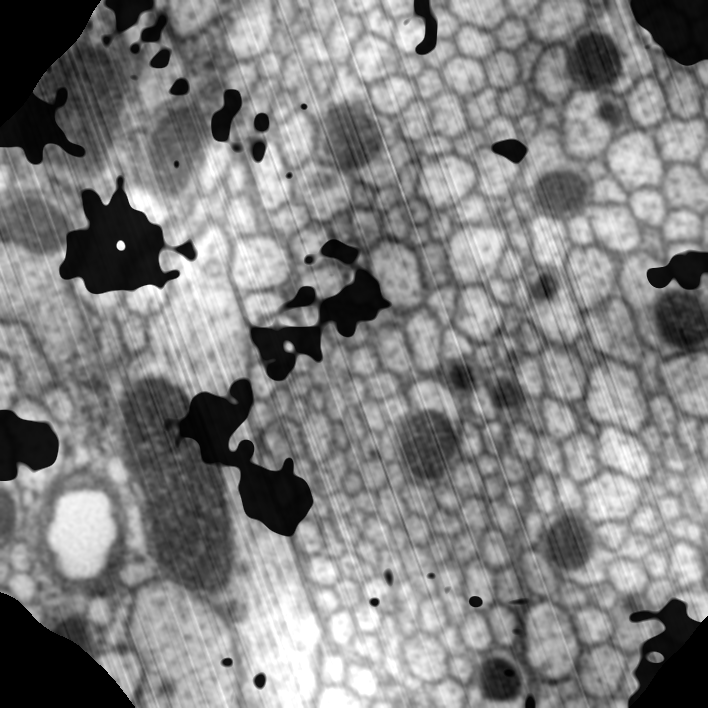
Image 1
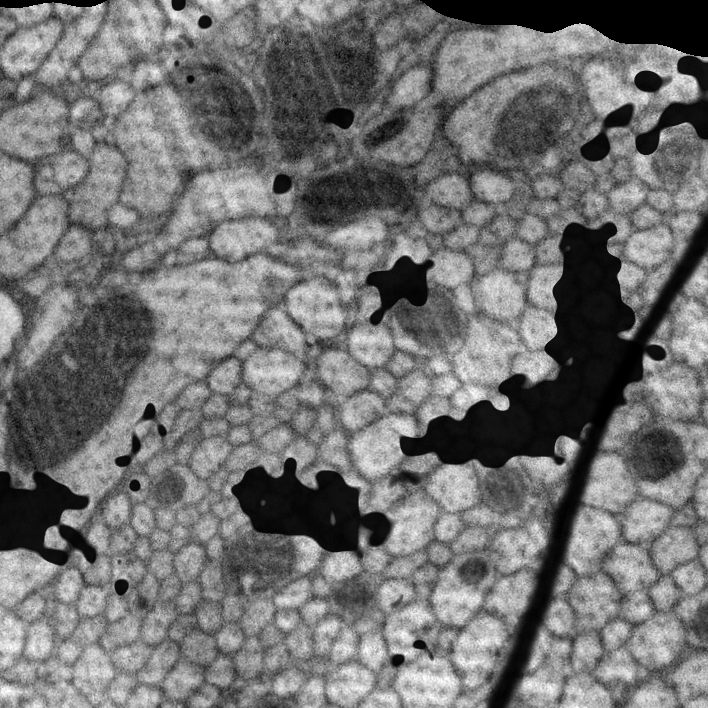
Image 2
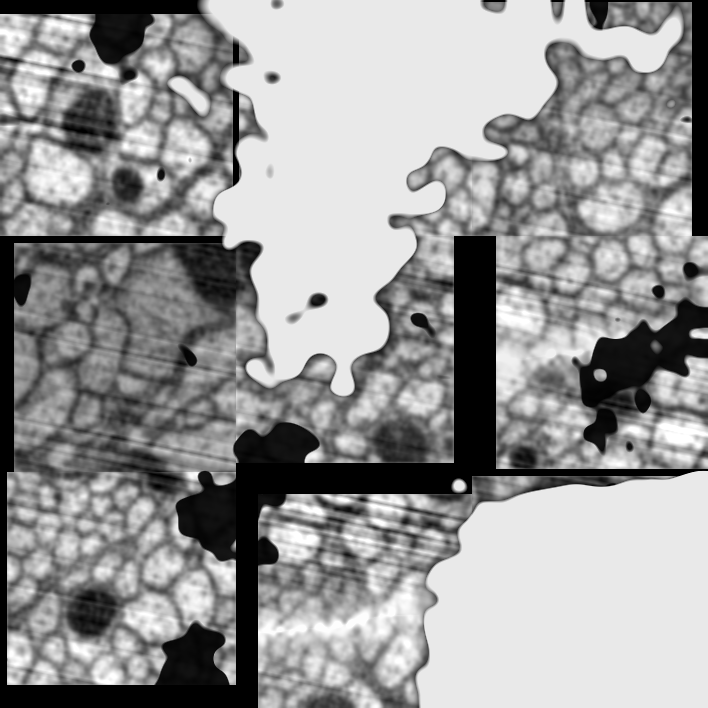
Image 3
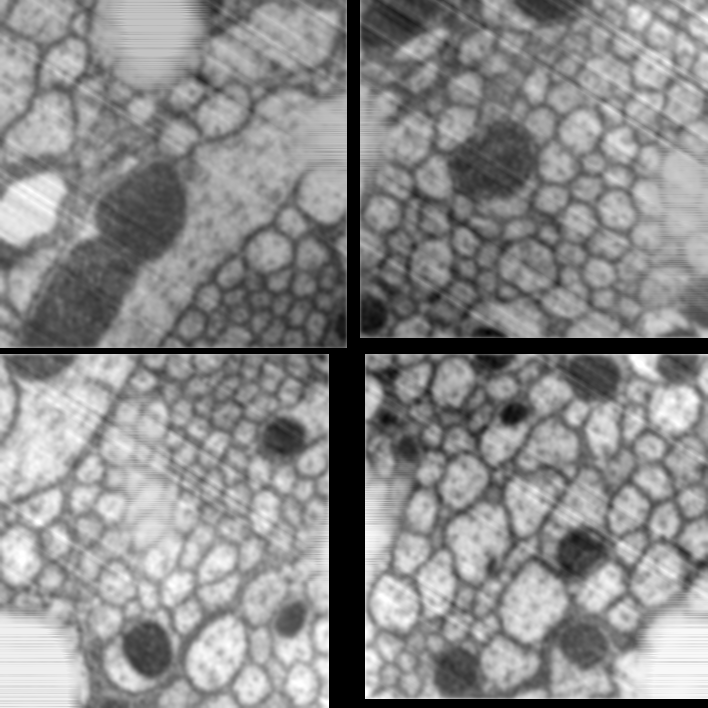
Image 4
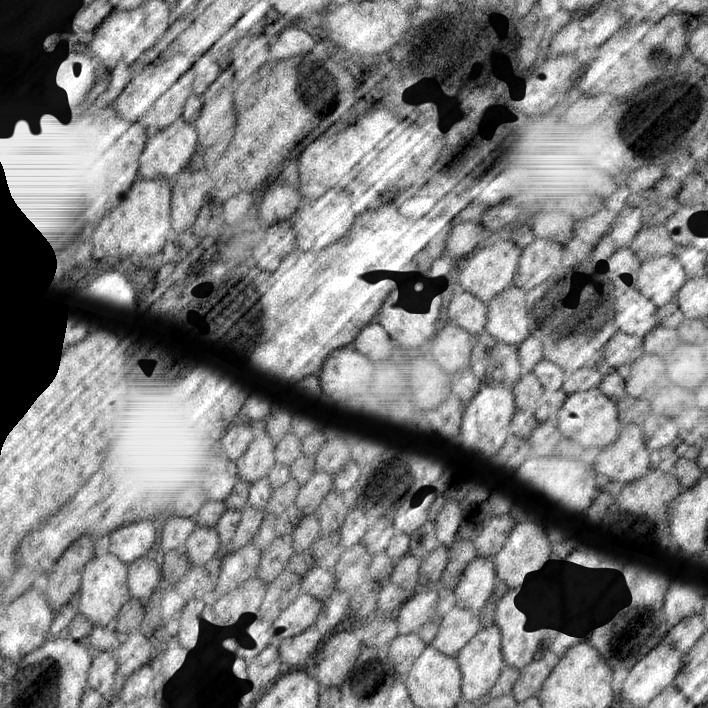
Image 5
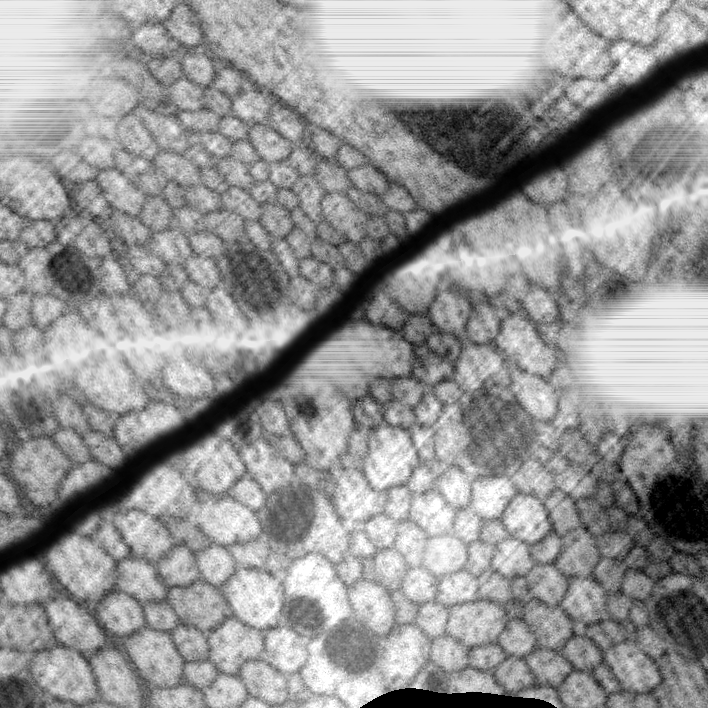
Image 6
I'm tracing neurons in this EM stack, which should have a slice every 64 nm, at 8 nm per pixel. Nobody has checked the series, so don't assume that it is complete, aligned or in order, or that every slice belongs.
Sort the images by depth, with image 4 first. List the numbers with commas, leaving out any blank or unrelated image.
4, 5, 6, 1, 3, 2

